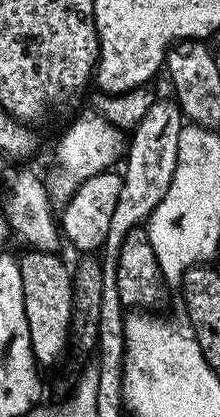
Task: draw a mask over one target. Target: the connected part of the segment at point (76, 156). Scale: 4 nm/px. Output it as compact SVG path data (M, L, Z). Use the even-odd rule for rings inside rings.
M85 110L62 134L55 148L55 164L48 176L44 177L46 192L52 205L67 204L81 183L98 173L110 171L115 166L114 163L126 155L129 144L130 139L124 129L117 128L92 110Z

